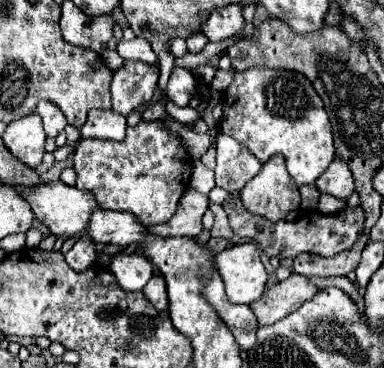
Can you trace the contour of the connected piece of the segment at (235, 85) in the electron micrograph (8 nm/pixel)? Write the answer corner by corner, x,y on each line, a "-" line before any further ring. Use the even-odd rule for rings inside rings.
258,65
248,71
236,71
232,83
224,91
220,131
242,143
260,163
282,153
286,169
296,185
314,183
334,159
332,127
324,103
312,83
296,71

